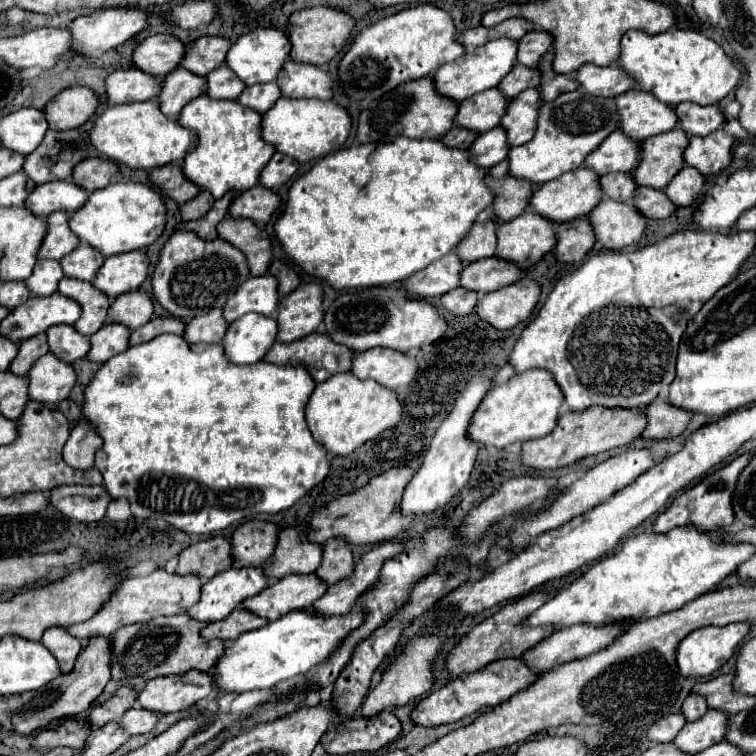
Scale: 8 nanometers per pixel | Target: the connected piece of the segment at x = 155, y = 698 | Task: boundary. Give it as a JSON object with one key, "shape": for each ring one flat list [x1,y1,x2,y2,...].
{"shape":[[191,670,189,674,181,674,177,678,153,678,139,692,137,704,151,712,181,712,193,706,197,700,205,698,213,692,213,682,209,682,209,674]]}

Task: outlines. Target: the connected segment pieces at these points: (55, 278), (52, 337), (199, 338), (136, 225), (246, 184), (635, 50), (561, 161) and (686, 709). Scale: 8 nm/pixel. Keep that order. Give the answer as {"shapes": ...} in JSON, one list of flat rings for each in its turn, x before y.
{"shapes":[[[39,260,33,274,25,280,25,284,33,290,35,296,49,296,57,292,57,284,63,276,65,274,57,260]],[[71,324,51,326,47,330,47,336,49,336,51,352,57,354,63,362,69,362,69,364,73,364,79,358,85,358,89,348,91,348,89,338,79,334,75,330,75,326,71,326]],[[213,310,201,318,193,318,187,322,187,330,185,330,185,338,191,342,191,344,197,344,197,342,207,342,207,344,213,344,213,342,221,342,225,332,229,328,229,322,223,318,223,310]],[[115,182,91,192,87,204,71,214,69,226,81,242,101,250,105,256,141,250,153,244,165,230,167,206,159,190,139,182]],[[199,96,189,102,181,114,179,122,197,132,197,146,185,156,183,172,197,186,207,188,215,198,221,198,229,190,249,190,259,182,261,170,275,154,275,146,269,146,261,138,261,114,253,108,241,106,237,100,213,100,209,96]],[[679,28,659,34,629,30,621,40,619,64,637,80,637,88,653,92,653,96,665,104,717,104,737,86,741,78,741,70,735,60,727,56,715,40,701,32]],[[565,92,553,102,545,102,539,112,537,132,531,142,509,150,509,172,513,178,529,178,535,184,559,178,561,174,581,168,585,158,619,128,621,116,615,98,599,98,587,92]],[[689,694,687,700,683,702,683,714,687,716,689,722,701,718,707,710,709,710,709,706,701,694]]]}

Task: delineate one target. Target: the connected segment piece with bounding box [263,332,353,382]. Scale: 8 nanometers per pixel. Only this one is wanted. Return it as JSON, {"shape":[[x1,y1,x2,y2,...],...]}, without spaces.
{"shape":[[313,332,301,340,283,344,277,342,269,354,263,358,271,364,291,364,291,366,305,366,315,382,325,382,333,372,323,368,323,356,325,354,335,354,337,358,337,368,335,372,347,372,351,370,351,360,353,360,353,350,341,344,335,344,327,334]]}

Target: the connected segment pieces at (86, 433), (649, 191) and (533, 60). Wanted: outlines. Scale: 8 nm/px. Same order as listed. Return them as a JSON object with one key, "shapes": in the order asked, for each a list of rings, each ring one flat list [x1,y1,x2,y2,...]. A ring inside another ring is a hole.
{"shapes":[[[79,420,77,426,71,430,67,444,63,446,63,460,77,470,87,470,93,466,93,458,101,442,103,440,93,430,93,426,85,420]],[[639,186,633,200,635,200,635,206,647,218,669,218,677,208,663,190,655,190,647,186]],[[533,30,529,34,525,34,521,40,519,40,519,54,517,54,517,60,523,64,523,66,529,66,529,68,537,68,539,66,539,60,545,52,549,52,553,48,553,36,545,30]]]}

